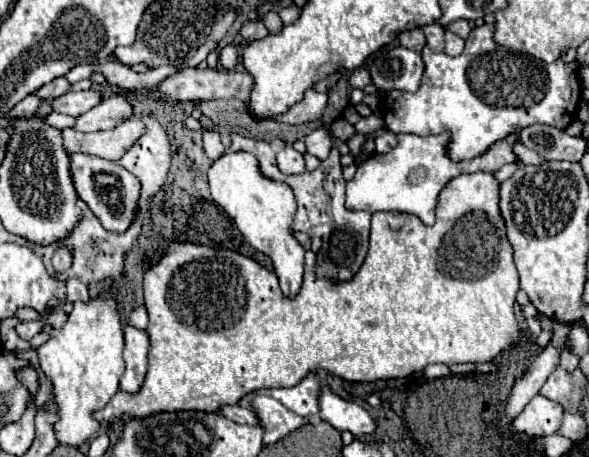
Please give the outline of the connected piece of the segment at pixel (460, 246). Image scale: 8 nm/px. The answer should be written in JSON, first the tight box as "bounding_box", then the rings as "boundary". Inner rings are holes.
{"bounding_box":[92,173,520,427],"boundary":[[[470,173],[470,175],[458,175],[454,177],[440,195],[440,207],[438,217],[432,227],[424,225],[416,215],[399,212],[375,212],[372,214],[369,249],[360,267],[360,271],[350,281],[330,281],[320,279],[315,273],[316,255],[311,250],[305,253],[304,281],[294,299],[284,297],[278,285],[278,277],[272,269],[262,267],[252,257],[240,255],[230,249],[214,249],[200,243],[188,243],[188,241],[172,241],[162,259],[146,271],[144,275],[144,301],[148,313],[148,335],[150,337],[150,351],[148,353],[148,368],[146,379],[138,393],[124,393],[122,389],[114,395],[114,399],[102,409],[96,411],[92,417],[100,423],[110,427],[112,419],[122,419],[124,423],[130,419],[146,419],[150,415],[156,415],[160,411],[204,411],[204,413],[218,413],[222,405],[236,405],[244,395],[258,391],[258,389],[270,389],[270,387],[294,387],[298,385],[308,373],[316,373],[318,369],[324,369],[332,375],[338,375],[346,381],[378,381],[378,379],[396,379],[396,377],[408,377],[412,373],[422,371],[428,363],[486,363],[492,361],[502,349],[516,343],[520,337],[518,323],[514,319],[514,297],[520,287],[520,279],[516,273],[516,267],[512,263],[512,247],[506,239],[506,229],[498,211],[498,183],[492,173]],[[448,339],[460,341],[460,345],[450,345]]]}

